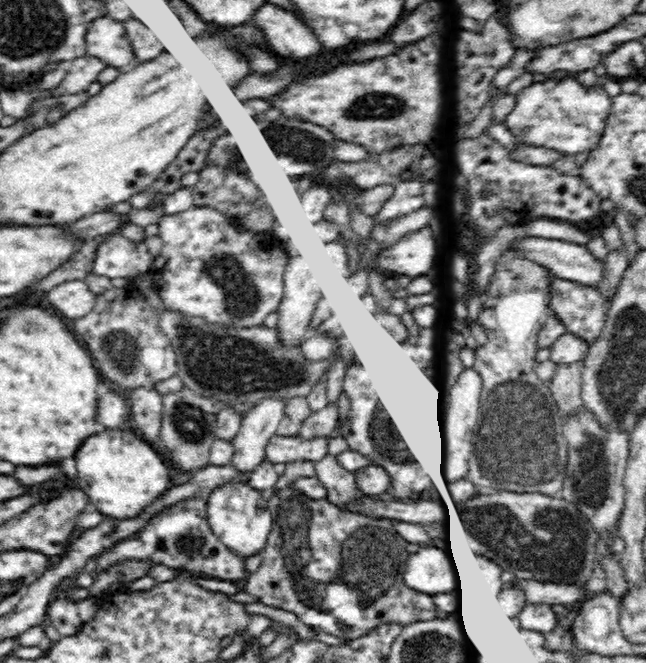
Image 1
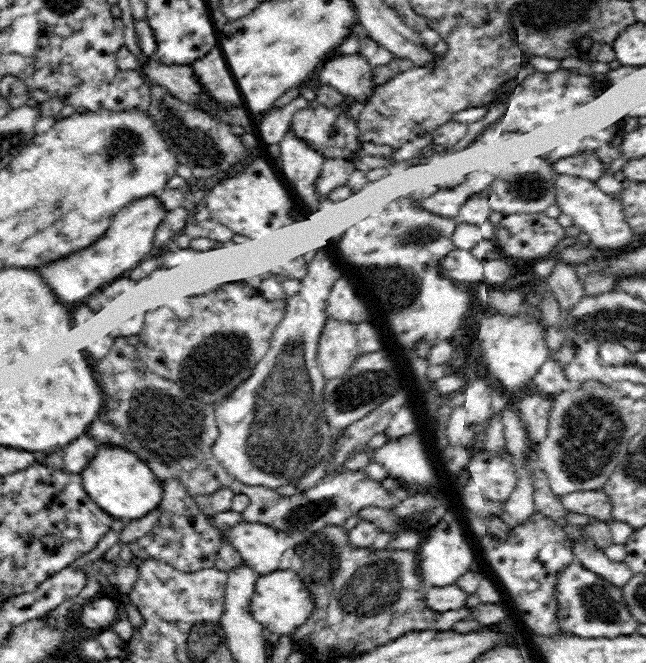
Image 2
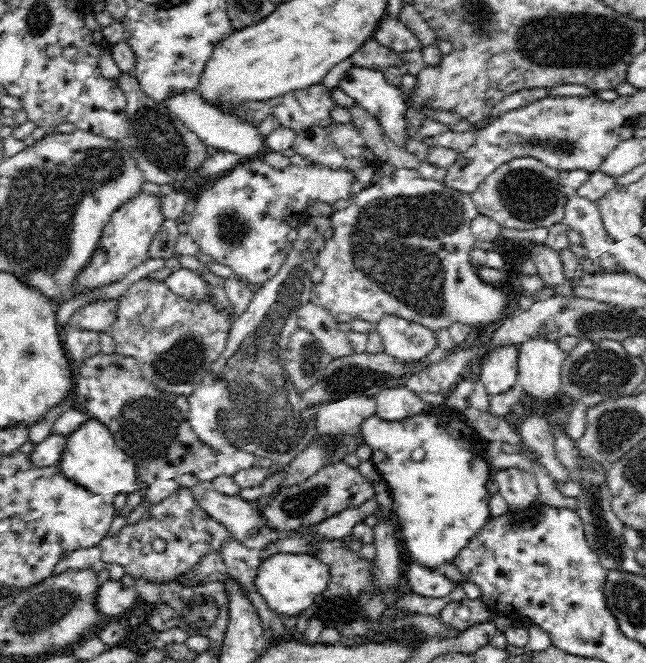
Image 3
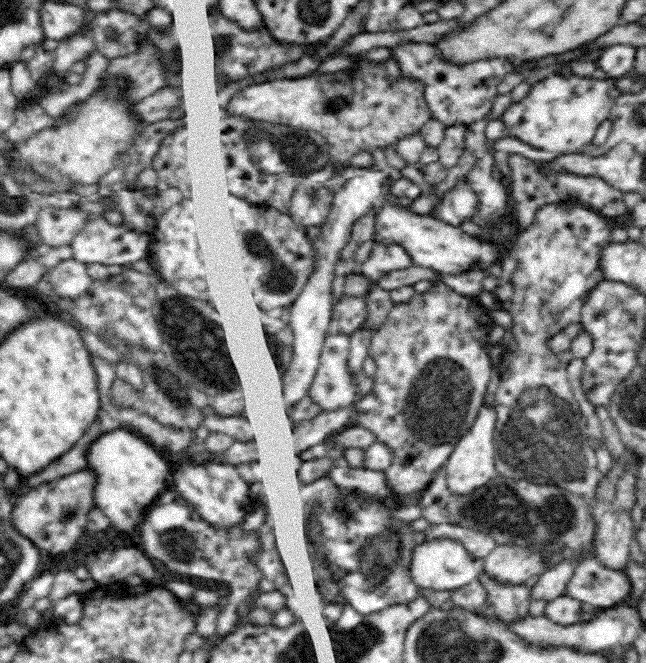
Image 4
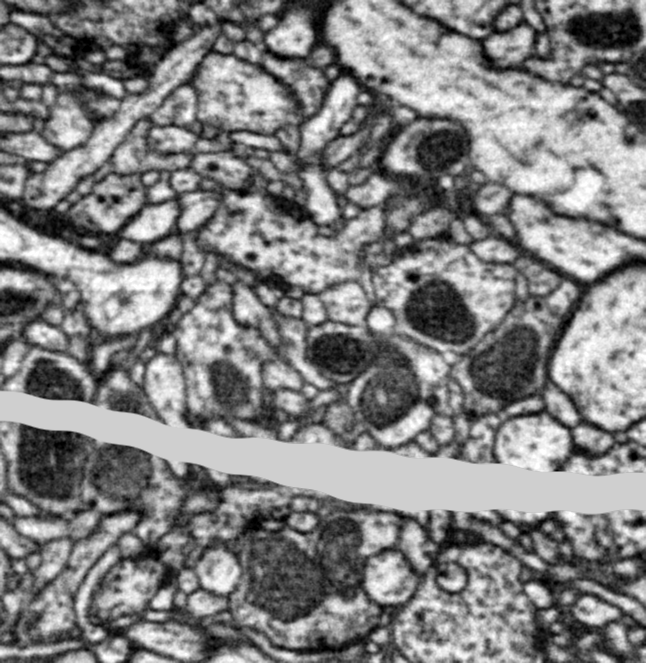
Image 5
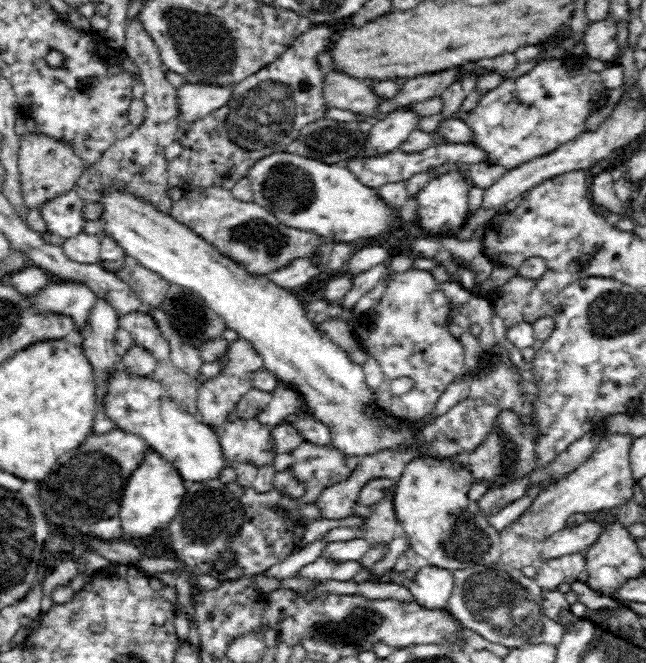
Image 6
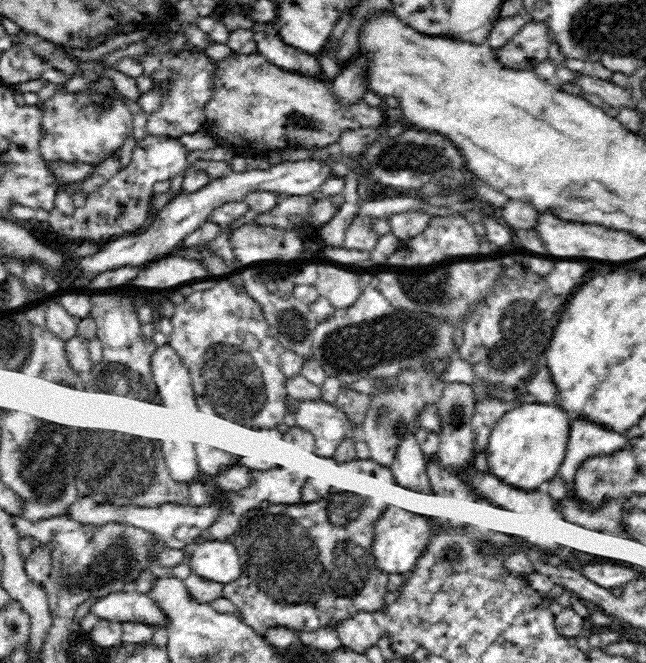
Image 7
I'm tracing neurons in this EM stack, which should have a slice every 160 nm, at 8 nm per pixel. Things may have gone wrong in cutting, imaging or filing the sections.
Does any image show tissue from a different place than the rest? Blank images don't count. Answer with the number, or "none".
none

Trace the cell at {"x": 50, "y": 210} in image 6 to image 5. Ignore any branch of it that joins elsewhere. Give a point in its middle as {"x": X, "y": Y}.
{"x": 494, "y": 250}

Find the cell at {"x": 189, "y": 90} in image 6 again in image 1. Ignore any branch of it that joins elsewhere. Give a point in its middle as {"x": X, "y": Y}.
{"x": 422, "y": 94}

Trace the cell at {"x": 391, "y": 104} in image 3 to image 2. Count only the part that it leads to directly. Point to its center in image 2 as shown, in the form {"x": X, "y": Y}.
{"x": 353, "y": 76}

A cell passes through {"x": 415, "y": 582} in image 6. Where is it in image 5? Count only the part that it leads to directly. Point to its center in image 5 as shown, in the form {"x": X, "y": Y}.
{"x": 218, "y": 572}

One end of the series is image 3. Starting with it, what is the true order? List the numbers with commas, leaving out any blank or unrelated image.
3, 2, 5, 7, 1, 4, 6

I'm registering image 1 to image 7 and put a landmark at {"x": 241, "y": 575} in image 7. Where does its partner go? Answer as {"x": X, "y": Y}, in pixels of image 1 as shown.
{"x": 406, "y": 585}

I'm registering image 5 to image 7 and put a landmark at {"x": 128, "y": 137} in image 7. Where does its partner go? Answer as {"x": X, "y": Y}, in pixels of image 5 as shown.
{"x": 126, "y": 121}

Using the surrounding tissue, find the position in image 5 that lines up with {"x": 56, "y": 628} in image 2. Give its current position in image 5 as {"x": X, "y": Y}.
{"x": 596, "y": 634}

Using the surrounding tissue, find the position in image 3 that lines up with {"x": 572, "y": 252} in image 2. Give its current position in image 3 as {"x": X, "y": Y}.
{"x": 569, "y": 257}

